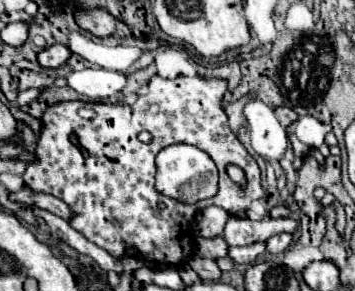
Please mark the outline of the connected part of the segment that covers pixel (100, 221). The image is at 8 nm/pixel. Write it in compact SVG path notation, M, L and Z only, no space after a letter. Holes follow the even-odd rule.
M155 75L149 81L149 93L139 95L131 105L83 101L55 103L41 117L45 127L35 147L37 159L27 165L23 179L31 189L63 199L75 213L69 223L109 255L121 257L125 243L133 243L145 259L163 265L185 263L193 255L193 235L189 233L197 211L219 205L231 215L245 215L249 203L265 195L255 159L225 125L227 115L221 107L225 93L227 81L219 77L181 75L175 79L161 79ZM141 131L151 133L151 143L139 141ZM175 143L195 145L211 153L215 163L239 165L247 175L247 185L235 185L227 177L225 167L217 167L219 191L209 199L187 205L159 193L155 189L155 155L163 147ZM161 201L167 205L163 211L157 207Z

